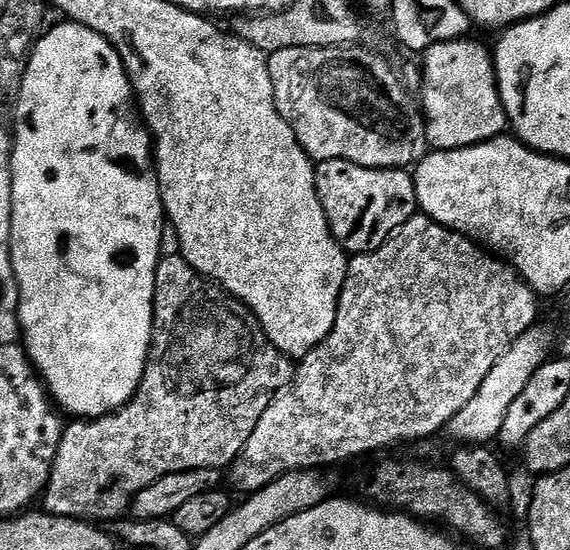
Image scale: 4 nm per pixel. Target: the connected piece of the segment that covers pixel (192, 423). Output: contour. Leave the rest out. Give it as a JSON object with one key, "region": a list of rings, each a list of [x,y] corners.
{"region":[[[180,253],[162,257],[157,263],[157,275],[155,276],[155,296],[153,297],[153,335],[149,345],[149,359],[145,365],[145,371],[141,377],[139,388],[135,396],[127,405],[112,414],[104,414],[101,418],[92,420],[73,420],[68,423],[59,442],[59,452],[53,461],[53,471],[49,477],[49,483],[43,491],[44,513],[54,514],[60,518],[83,518],[94,524],[109,524],[112,518],[117,518],[121,513],[130,509],[133,497],[143,488],[155,484],[155,480],[163,480],[163,476],[175,472],[187,472],[207,468],[208,470],[221,470],[232,467],[233,463],[245,453],[247,440],[251,440],[251,432],[255,432],[255,424],[259,424],[259,416],[267,412],[269,405],[278,394],[289,389],[293,383],[295,373],[294,359],[289,358],[263,332],[259,320],[250,310],[236,298],[229,297],[220,286],[206,280],[198,270],[191,268],[187,260]]]}

